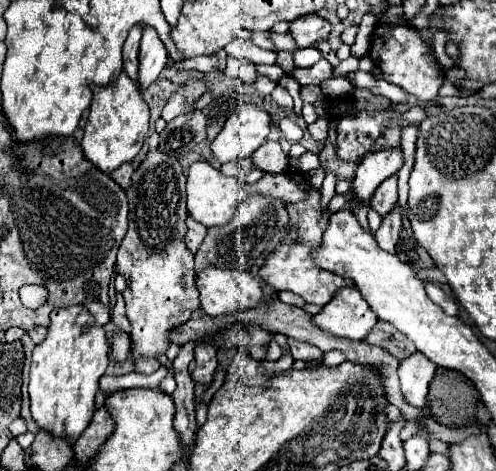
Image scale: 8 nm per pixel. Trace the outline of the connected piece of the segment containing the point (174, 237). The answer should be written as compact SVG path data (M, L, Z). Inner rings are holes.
M149 149L145 161L135 169L131 177L131 185L125 189L127 201L129 201L129 229L121 241L115 271L121 275L127 275L127 289L123 291L125 305L127 305L127 317L131 321L131 349L135 353L135 371L149 375L161 367L161 363L155 359L155 355L165 353L169 347L169 341L165 335L169 335L169 327L185 323L191 313L199 307L197 299L197 287L195 287L195 271L193 271L193 253L185 247L185 233L187 233L187 207L185 207L185 175L183 167L175 157L169 157L161 153L159 149Z

